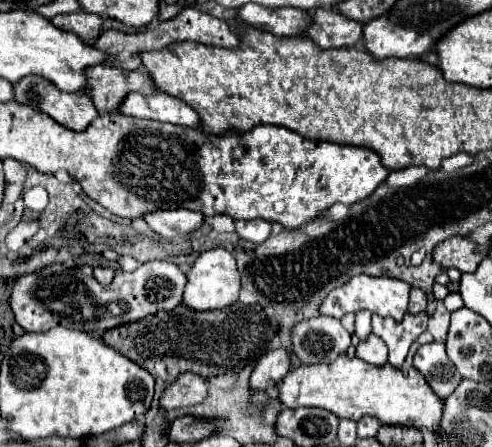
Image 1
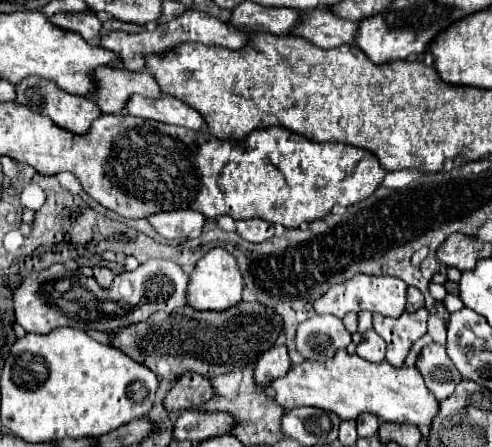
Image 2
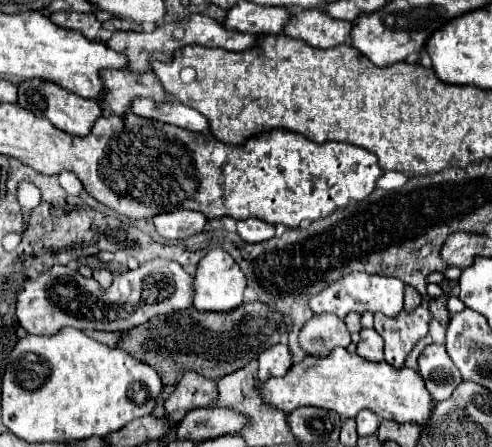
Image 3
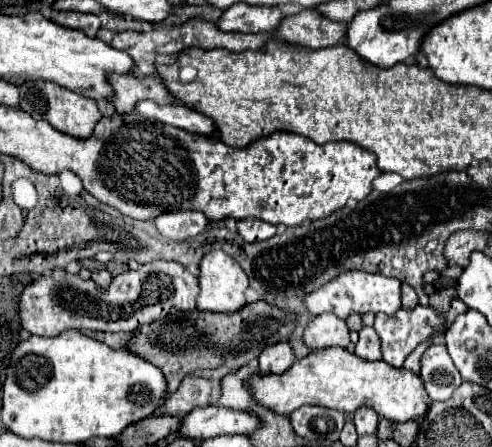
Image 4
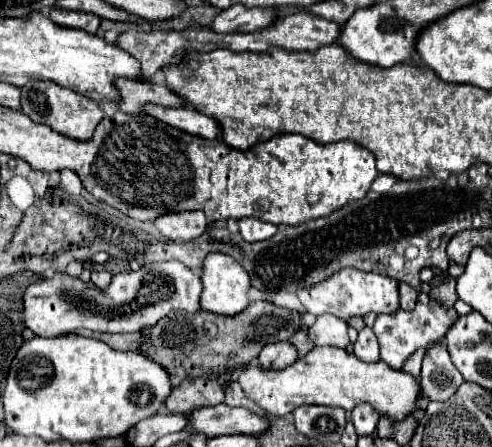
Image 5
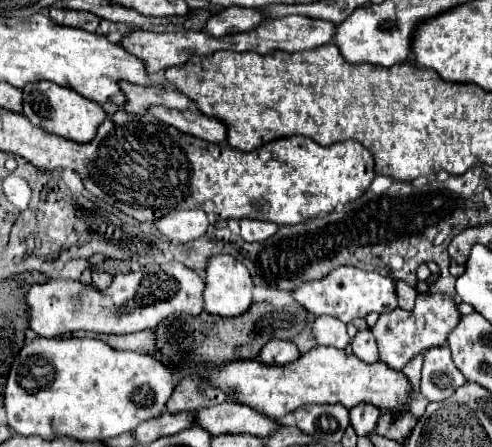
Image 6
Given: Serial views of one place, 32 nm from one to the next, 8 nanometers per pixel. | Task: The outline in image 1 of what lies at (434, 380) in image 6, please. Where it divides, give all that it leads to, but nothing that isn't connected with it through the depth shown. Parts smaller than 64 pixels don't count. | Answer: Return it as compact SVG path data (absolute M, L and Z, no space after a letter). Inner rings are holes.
M440 342L424 344L414 356L414 366L422 372L422 376L426 378L426 382L430 384L438 398L450 396L458 382L462 380L456 366L446 356L444 344Z

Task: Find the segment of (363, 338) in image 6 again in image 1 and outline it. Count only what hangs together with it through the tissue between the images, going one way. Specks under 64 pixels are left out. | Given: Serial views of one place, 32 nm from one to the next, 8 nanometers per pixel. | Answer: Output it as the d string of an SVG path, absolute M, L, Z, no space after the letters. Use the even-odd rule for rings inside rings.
M370 334L366 340L362 340L356 346L356 356L362 358L364 362L370 362L370 364L376 364L376 366L388 362L386 360L386 344L376 334Z

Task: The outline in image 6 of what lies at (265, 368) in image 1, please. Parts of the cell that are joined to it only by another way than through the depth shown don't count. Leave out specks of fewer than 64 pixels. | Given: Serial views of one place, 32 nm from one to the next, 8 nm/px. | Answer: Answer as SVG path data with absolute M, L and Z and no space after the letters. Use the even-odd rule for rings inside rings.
M270 340L260 352L260 360L264 360L266 364L288 364L298 356L300 352L290 340Z

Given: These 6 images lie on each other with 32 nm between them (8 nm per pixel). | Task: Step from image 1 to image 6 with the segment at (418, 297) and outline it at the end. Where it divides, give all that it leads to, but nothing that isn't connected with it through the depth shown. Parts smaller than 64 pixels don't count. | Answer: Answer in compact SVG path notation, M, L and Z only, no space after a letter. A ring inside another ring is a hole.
M396 280L396 296L398 296L398 306L404 310L412 310L414 308L414 300L416 300L416 290L408 284L404 284L402 280Z

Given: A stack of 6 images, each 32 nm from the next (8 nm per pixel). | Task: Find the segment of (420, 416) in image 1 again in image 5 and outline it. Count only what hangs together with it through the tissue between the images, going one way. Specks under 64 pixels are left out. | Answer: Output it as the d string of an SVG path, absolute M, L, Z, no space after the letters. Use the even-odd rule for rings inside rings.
M312 348L304 358L298 358L294 364L284 370L264 370L260 366L244 364L236 368L228 368L218 376L222 384L236 382L242 386L244 394L260 408L260 412L268 416L286 416L294 412L302 404L322 404L322 406L340 406L352 412L354 406L368 402L380 414L392 416L400 420L414 412L414 404L420 398L418 382L402 372L394 370L388 364L380 362L362 362L354 354L348 354L342 348Z

